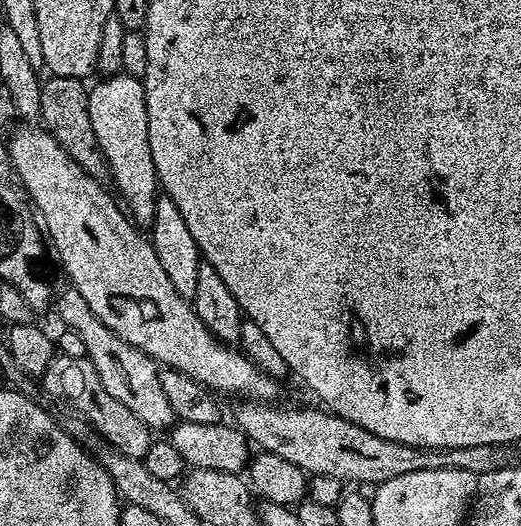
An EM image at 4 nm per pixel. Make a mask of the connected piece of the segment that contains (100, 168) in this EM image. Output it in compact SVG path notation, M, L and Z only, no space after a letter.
M49 76L47 80L40 86L42 107L39 120L43 128L52 134L52 138L64 148L70 159L74 159L74 163L81 165L92 177L103 178L108 173L108 165L98 147L98 139L94 139L94 131L90 127L89 86L77 77Z

